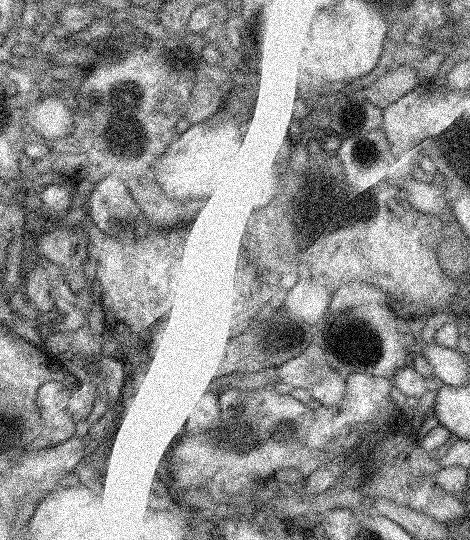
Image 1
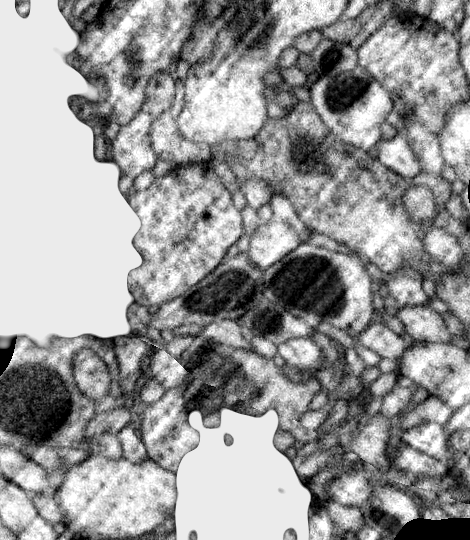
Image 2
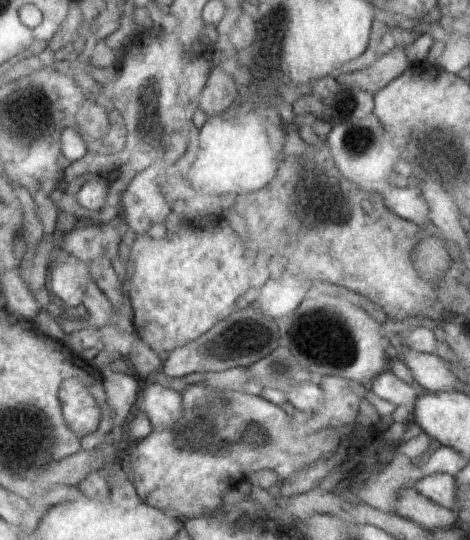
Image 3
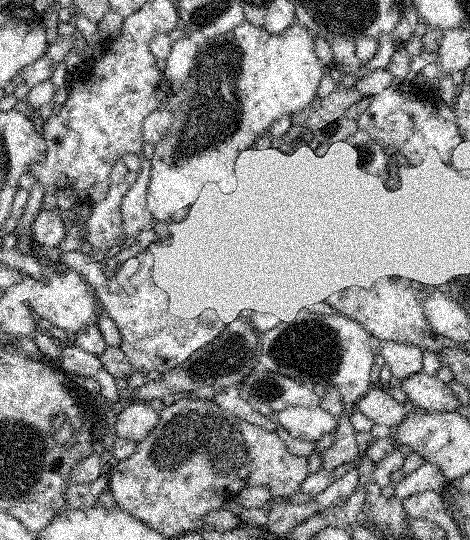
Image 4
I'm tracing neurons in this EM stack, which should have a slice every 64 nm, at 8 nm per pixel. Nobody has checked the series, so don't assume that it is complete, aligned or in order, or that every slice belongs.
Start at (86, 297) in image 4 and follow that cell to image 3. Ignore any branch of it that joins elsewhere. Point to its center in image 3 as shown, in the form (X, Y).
(69, 281)

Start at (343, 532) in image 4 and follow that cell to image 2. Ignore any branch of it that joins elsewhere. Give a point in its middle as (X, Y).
(351, 491)

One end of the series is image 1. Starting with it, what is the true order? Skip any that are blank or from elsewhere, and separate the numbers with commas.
1, 3, 2, 4

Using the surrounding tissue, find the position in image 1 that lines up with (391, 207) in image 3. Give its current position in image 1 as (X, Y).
(416, 204)

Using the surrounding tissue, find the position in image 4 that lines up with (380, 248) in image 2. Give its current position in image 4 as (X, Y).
(377, 314)

